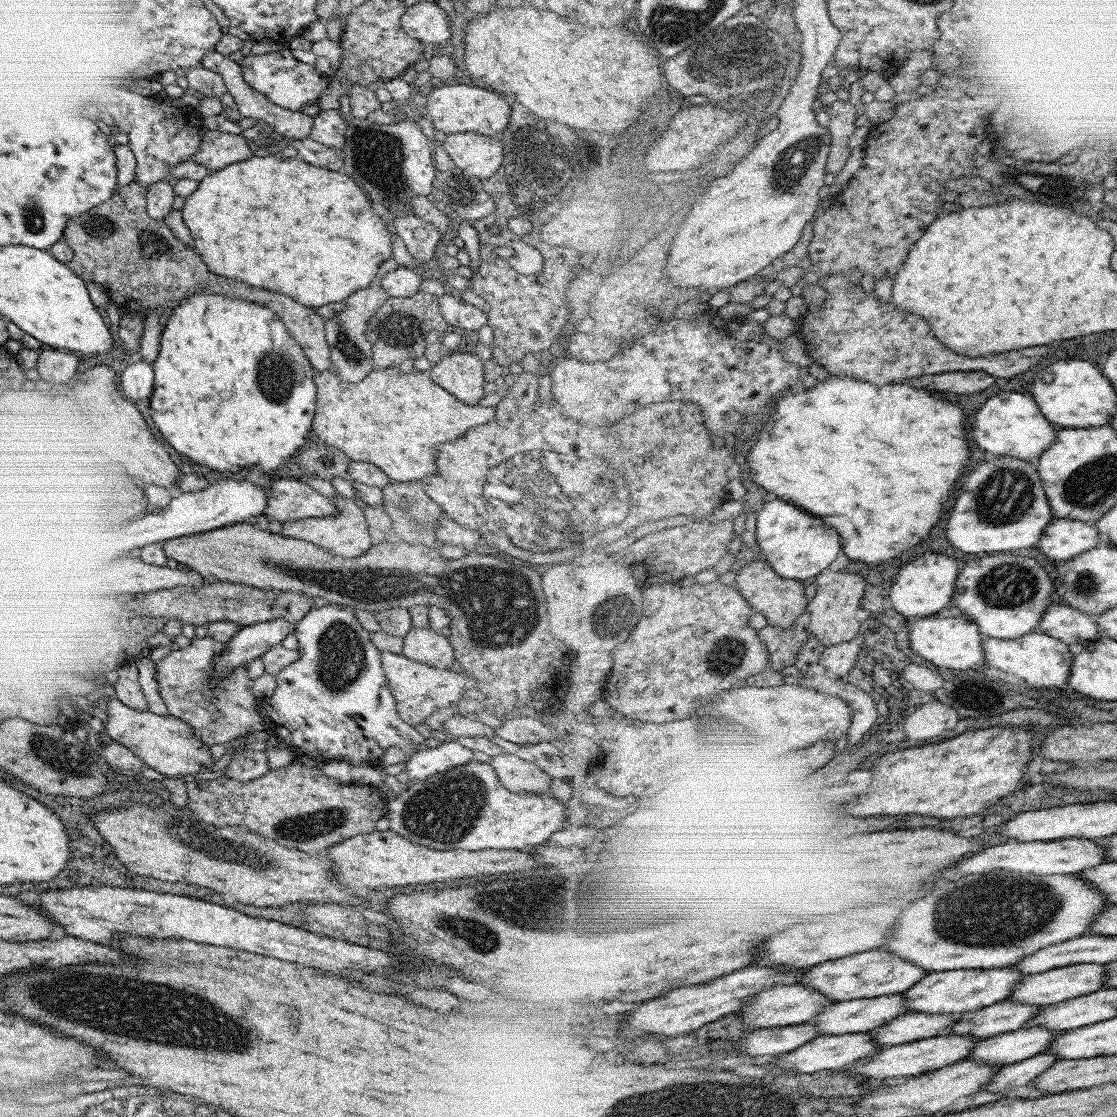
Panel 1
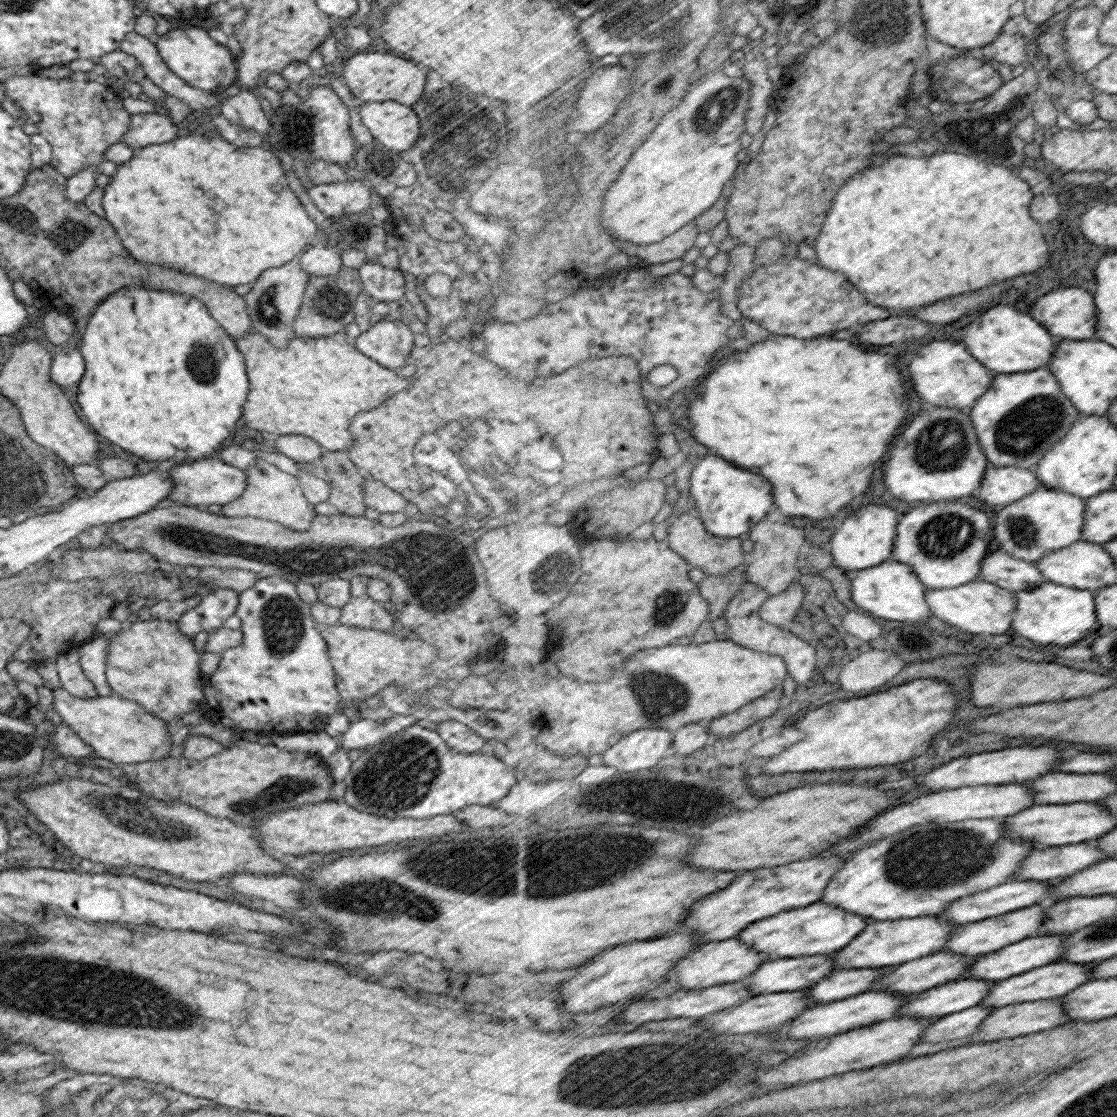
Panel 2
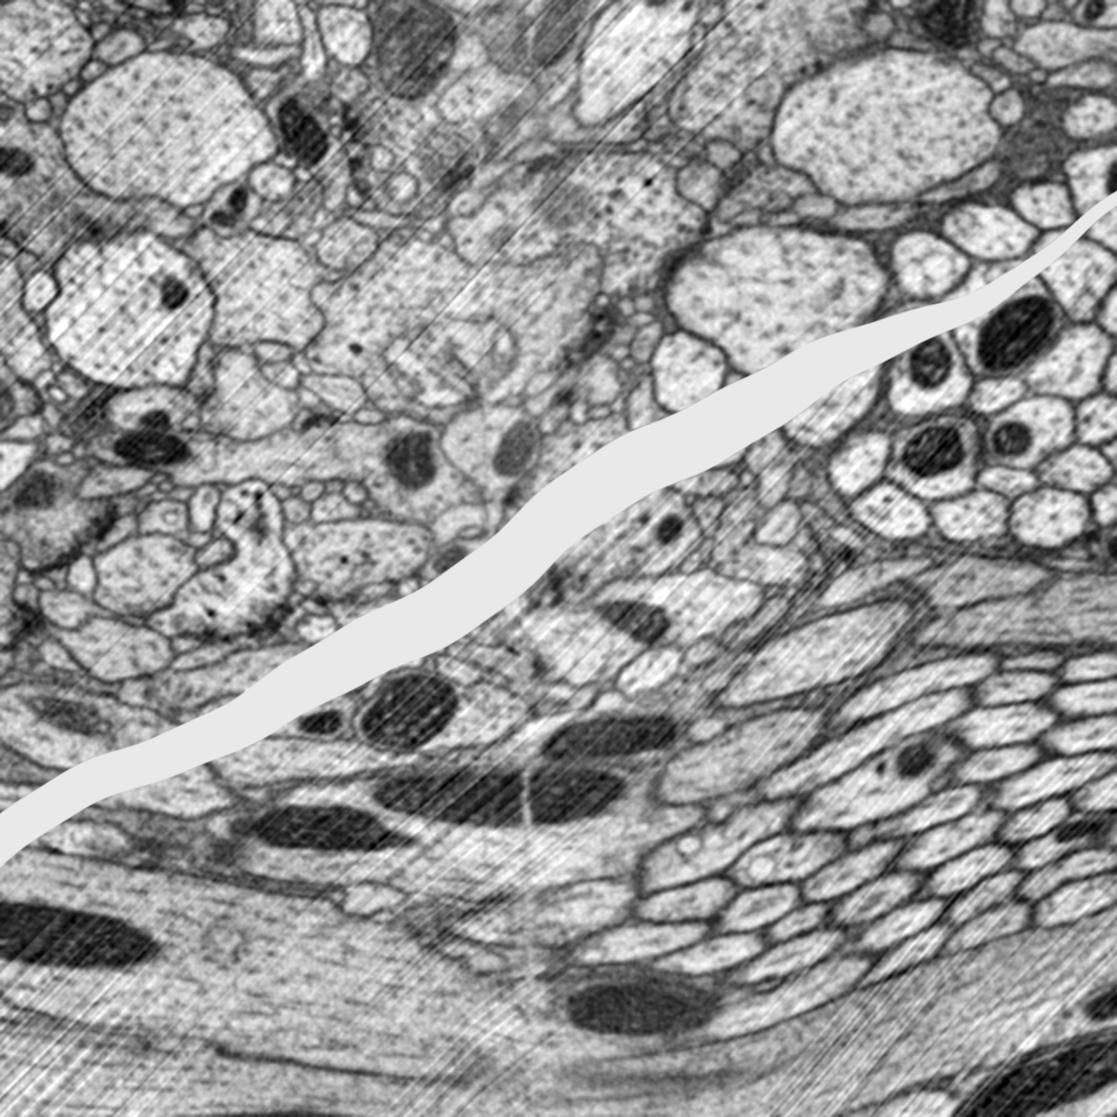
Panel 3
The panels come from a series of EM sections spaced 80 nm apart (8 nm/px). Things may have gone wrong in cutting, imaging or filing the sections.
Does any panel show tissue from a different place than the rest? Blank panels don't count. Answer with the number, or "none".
none

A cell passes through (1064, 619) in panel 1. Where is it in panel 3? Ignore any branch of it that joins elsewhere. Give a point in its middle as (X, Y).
(1016, 483)

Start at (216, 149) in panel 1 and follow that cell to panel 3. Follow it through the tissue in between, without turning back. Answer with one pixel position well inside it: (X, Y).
(119, 45)

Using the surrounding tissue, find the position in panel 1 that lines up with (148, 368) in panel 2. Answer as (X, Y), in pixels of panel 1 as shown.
(221, 386)

